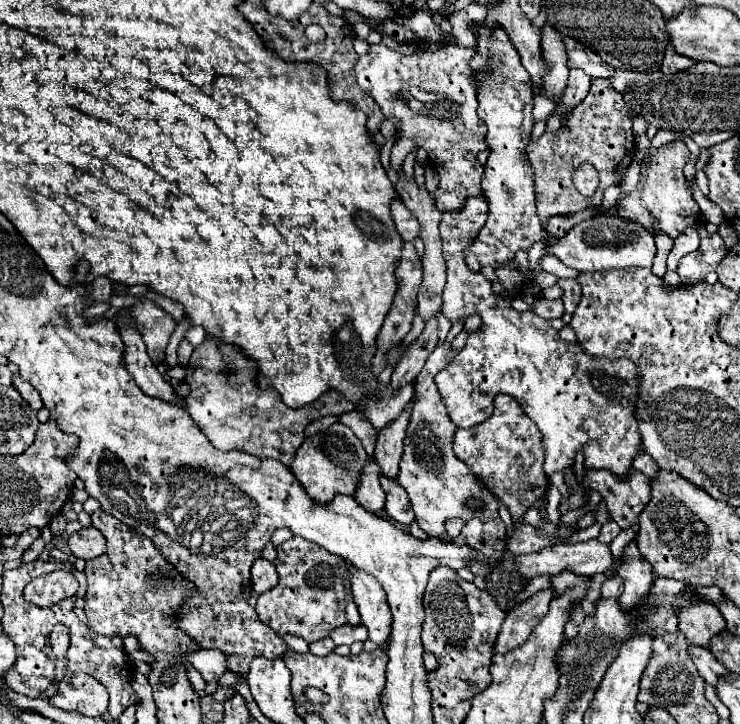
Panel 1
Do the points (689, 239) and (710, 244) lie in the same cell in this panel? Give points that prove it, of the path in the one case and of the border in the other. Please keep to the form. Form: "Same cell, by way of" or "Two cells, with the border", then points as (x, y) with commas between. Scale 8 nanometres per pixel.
Two cells, with the border (677, 272), (679, 261), (683, 257), (685, 257), (685, 255), (693, 253), (693, 251), (696, 251), (700, 247), (699, 227)

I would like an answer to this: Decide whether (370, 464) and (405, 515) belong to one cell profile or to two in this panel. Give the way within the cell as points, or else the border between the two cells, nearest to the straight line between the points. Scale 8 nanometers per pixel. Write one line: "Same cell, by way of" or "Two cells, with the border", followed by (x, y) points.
Two cells, with the border (380, 474), (380, 484), (386, 495), (384, 509)

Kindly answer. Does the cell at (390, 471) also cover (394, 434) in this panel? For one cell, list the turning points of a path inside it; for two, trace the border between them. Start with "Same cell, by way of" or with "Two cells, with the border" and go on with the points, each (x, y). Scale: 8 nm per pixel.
Same cell, by way of (394, 453)

